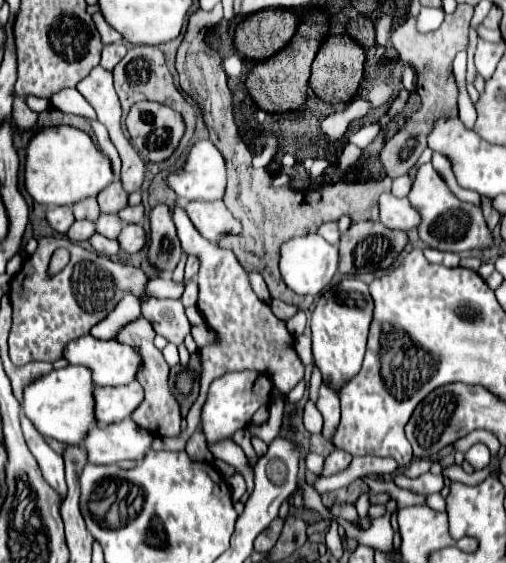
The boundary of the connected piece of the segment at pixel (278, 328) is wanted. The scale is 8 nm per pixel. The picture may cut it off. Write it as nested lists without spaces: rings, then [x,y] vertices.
[[[177,204],[173,210],[173,222],[177,226],[177,236],[181,240],[183,252],[187,256],[195,256],[201,262],[199,274],[197,274],[197,282],[199,282],[197,308],[203,314],[207,326],[215,332],[215,342],[199,348],[199,356],[201,356],[199,398],[195,400],[195,404],[191,406],[187,414],[187,430],[181,432],[181,438],[173,438],[173,440],[155,438],[153,442],[155,450],[183,450],[185,448],[187,438],[197,430],[197,424],[201,420],[201,408],[203,408],[203,400],[207,400],[207,388],[211,386],[211,380],[235,370],[257,370],[261,374],[269,374],[275,386],[283,394],[287,394],[303,378],[303,372],[305,372],[305,366],[295,352],[293,334],[287,330],[285,322],[273,314],[269,304],[257,298],[257,294],[251,288],[249,274],[239,264],[235,254],[199,236],[199,232],[191,224],[181,204]]]

